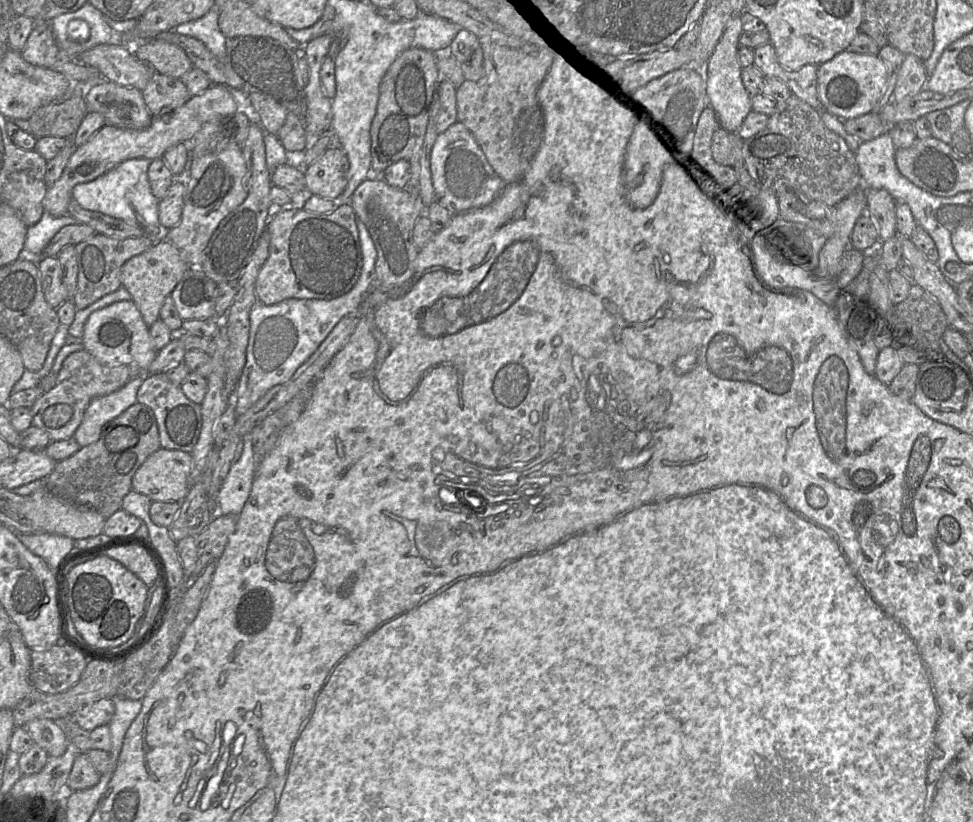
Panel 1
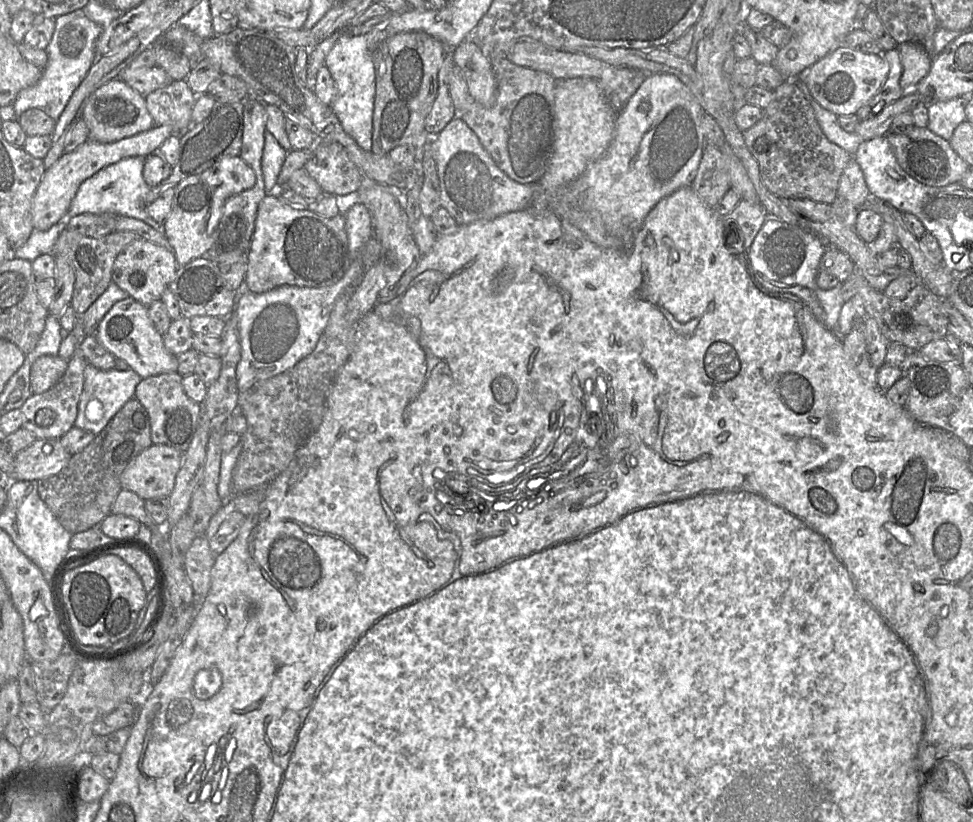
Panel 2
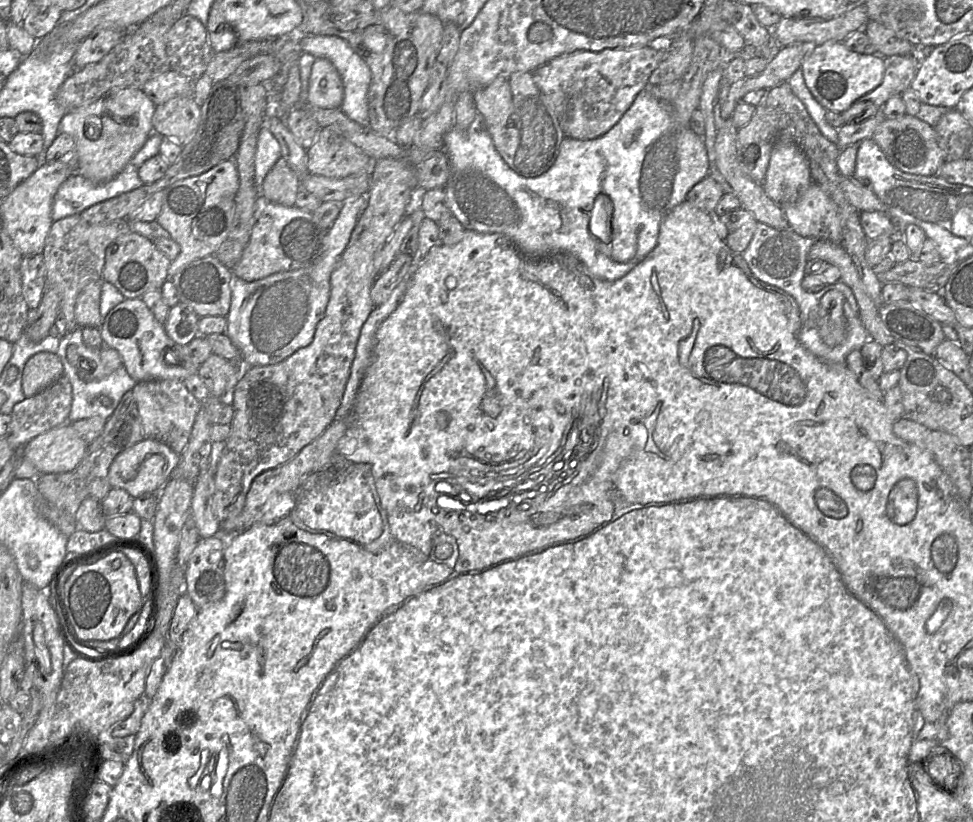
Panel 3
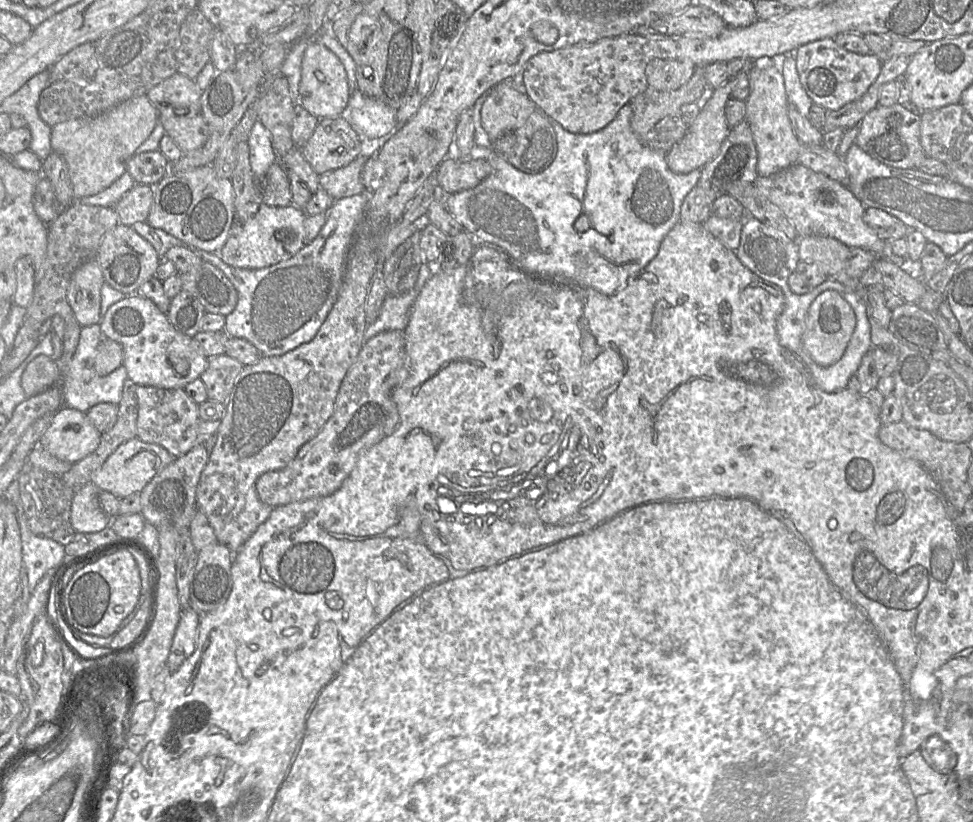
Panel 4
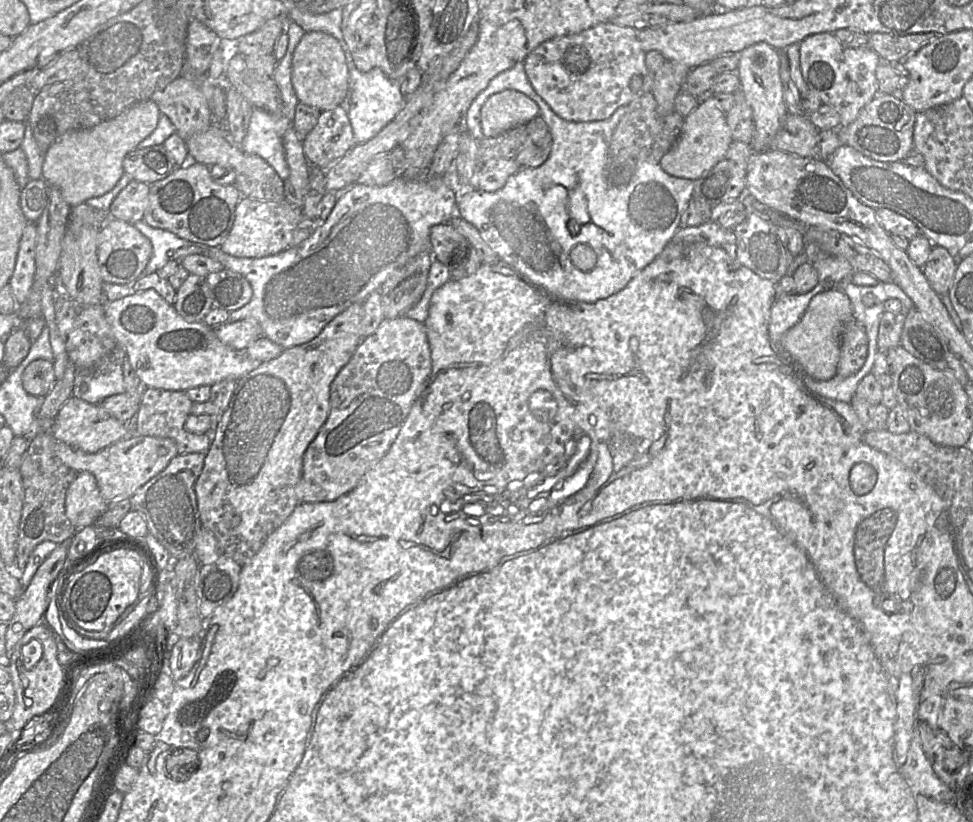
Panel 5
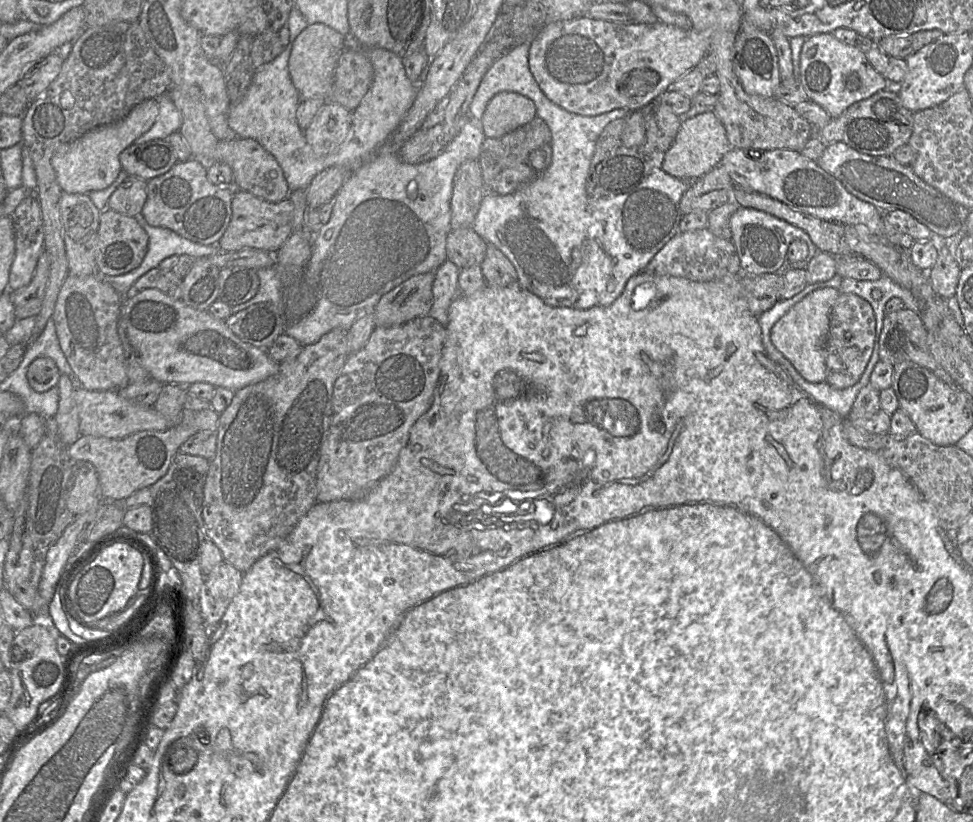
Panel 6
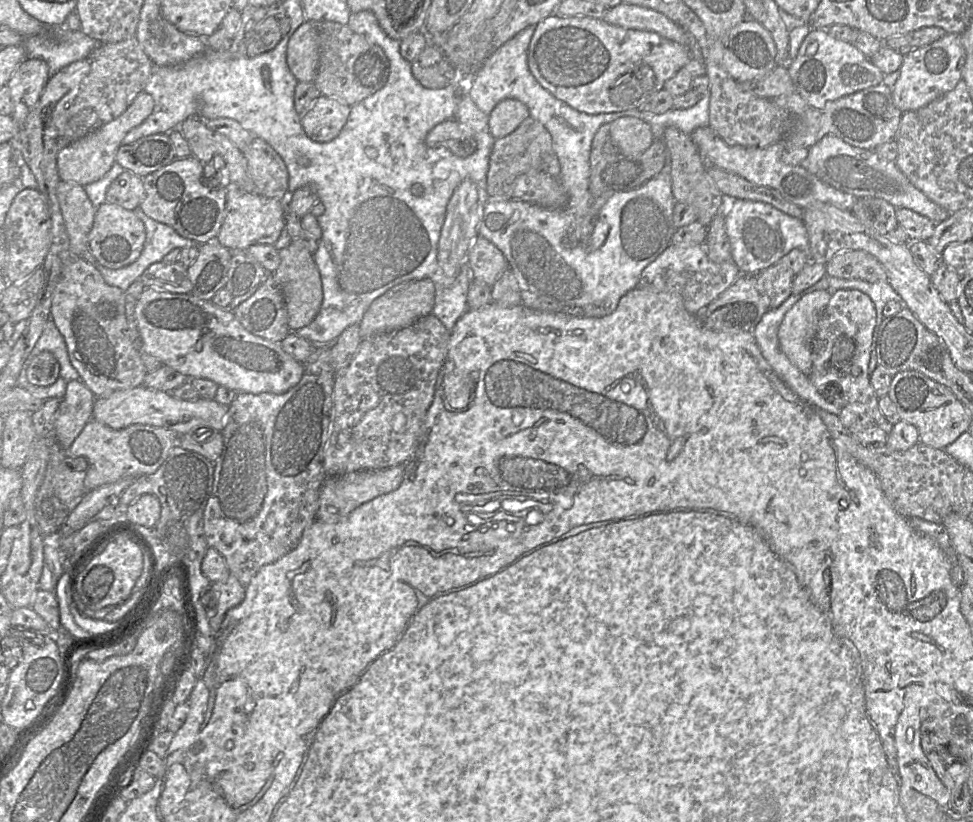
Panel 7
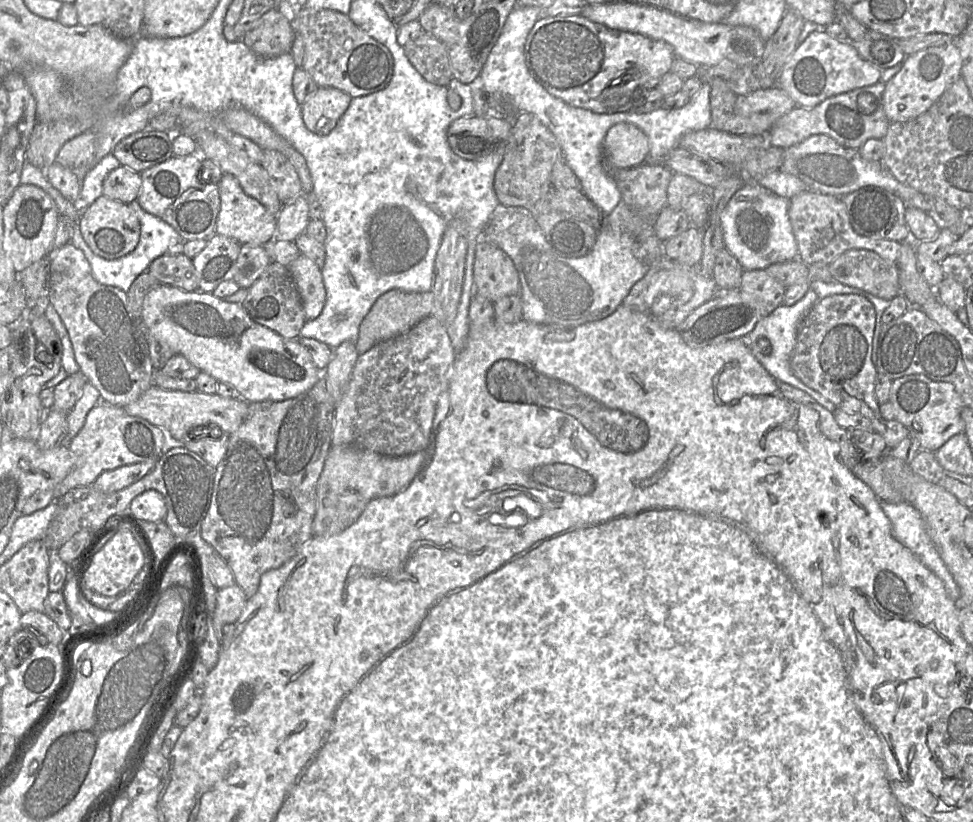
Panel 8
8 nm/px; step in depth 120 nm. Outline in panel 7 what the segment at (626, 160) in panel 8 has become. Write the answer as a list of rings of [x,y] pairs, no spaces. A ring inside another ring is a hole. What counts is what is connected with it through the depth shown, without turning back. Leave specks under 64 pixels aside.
[[[631,116],[612,121],[610,135],[614,145],[626,156],[642,154],[654,141],[650,125],[640,118]]]

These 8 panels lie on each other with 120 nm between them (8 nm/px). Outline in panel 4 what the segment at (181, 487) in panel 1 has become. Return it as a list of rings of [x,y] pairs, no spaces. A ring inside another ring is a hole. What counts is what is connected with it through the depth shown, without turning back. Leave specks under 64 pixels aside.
[[[137,437],[120,445],[93,473],[91,483],[99,491],[107,491],[118,498],[139,493],[154,476],[174,461],[175,457],[157,444],[143,442]]]

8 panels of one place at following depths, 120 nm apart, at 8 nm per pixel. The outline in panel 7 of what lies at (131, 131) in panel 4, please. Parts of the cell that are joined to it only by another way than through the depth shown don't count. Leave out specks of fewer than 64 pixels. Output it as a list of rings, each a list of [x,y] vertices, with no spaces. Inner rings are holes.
[[[142,91],[119,117],[64,147],[57,155],[60,180],[75,182],[84,187],[104,177],[116,162],[116,153],[126,134],[146,120],[153,109],[153,97]]]

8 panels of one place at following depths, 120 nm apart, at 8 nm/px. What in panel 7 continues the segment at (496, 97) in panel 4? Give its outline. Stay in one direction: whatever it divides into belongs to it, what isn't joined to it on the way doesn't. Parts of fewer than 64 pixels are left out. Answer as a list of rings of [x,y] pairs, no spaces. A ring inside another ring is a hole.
[[[508,98],[499,102],[489,114],[489,129],[495,139],[512,133],[528,117],[527,106],[519,100]]]

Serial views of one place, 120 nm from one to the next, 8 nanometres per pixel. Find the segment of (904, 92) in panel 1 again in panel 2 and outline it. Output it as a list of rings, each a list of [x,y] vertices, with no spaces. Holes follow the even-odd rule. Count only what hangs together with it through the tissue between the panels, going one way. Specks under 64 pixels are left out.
[[[904,42],[898,45],[897,50],[901,56],[903,72],[900,86],[908,92],[929,73],[932,64],[930,56],[925,48],[916,42]]]

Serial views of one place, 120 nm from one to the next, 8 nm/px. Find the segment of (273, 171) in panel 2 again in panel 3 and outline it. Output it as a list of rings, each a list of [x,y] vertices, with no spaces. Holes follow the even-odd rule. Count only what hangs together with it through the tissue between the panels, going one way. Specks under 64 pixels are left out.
[[[263,125],[258,133],[254,158],[254,185],[259,191],[259,195],[265,176],[281,156],[279,143],[267,126]]]

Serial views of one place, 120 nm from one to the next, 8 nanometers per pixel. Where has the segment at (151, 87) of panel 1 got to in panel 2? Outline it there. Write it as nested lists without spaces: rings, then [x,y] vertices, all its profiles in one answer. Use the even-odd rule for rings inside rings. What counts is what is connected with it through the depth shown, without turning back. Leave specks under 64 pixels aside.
[[[173,80],[145,97],[145,103],[154,125],[171,126],[180,135],[191,126],[192,110],[197,95],[186,80]]]

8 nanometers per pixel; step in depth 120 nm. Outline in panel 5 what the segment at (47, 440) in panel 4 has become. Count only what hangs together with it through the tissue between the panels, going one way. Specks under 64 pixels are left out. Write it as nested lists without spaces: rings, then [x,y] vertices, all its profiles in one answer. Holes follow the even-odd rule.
[[[71,396],[54,418],[51,433],[58,442],[66,443],[86,453],[97,453],[122,439],[136,435],[135,417],[121,422],[100,404],[91,404]]]

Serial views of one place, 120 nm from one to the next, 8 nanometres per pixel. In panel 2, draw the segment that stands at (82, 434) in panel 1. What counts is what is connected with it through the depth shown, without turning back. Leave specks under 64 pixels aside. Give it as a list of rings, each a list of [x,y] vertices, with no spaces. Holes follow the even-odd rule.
[[[91,364],[84,368],[84,389],[80,396],[75,427],[88,430],[97,435],[123,405],[135,395],[141,376],[129,368],[125,371],[116,369],[101,370]]]

